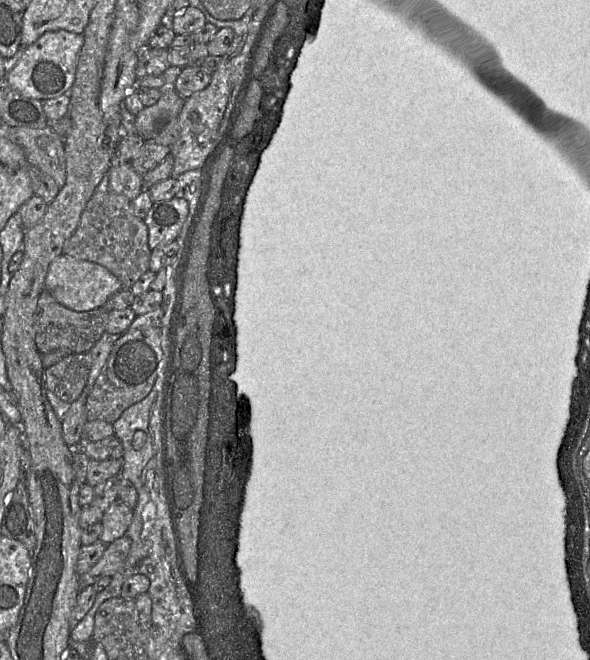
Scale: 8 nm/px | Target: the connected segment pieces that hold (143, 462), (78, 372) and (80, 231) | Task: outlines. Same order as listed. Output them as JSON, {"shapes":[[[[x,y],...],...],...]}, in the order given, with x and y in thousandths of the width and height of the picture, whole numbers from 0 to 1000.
{"shapes":[[[[278,559],[266,568],[254,595],[239,608],[217,617],[190,642],[193,659],[208,677],[207,711],[203,723],[220,729],[231,739],[234,756],[225,774],[224,791],[214,806],[222,818],[219,841],[208,861],[188,874],[186,885],[164,898],[158,918],[144,935],[120,953],[119,967],[129,973],[156,971],[161,932],[175,912],[202,905],[207,886],[227,871],[244,871],[254,888],[251,902],[256,914],[259,905],[273,894],[269,888],[312,885],[302,858],[302,839],[286,782],[286,765],[278,752],[275,712],[275,609],[276,609]]],[[[153,535],[114,538],[76,559],[78,588],[103,606],[125,609],[141,594],[154,559]]],[[[192,289],[163,292],[147,306],[127,352],[112,367],[107,385],[132,394],[163,398],[202,423],[207,436],[219,438],[253,409],[256,377],[249,344],[222,318],[222,305]]]]}

